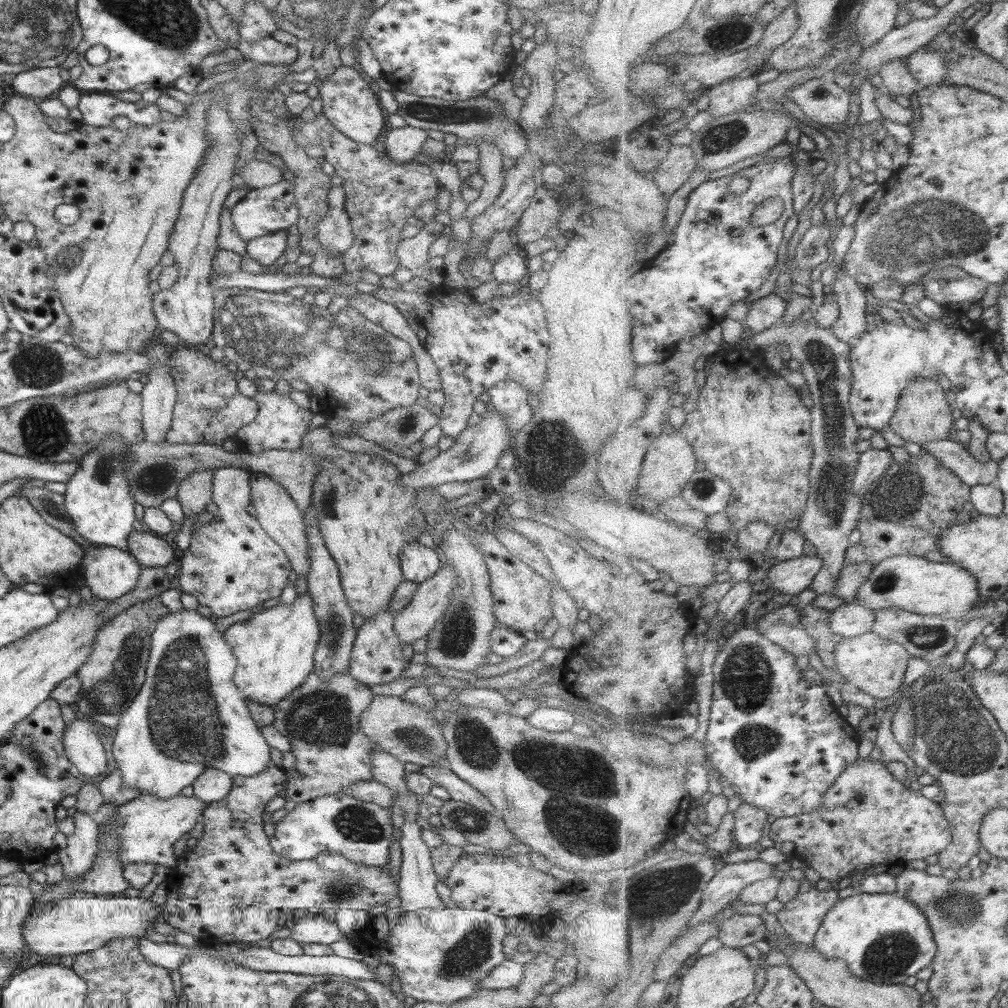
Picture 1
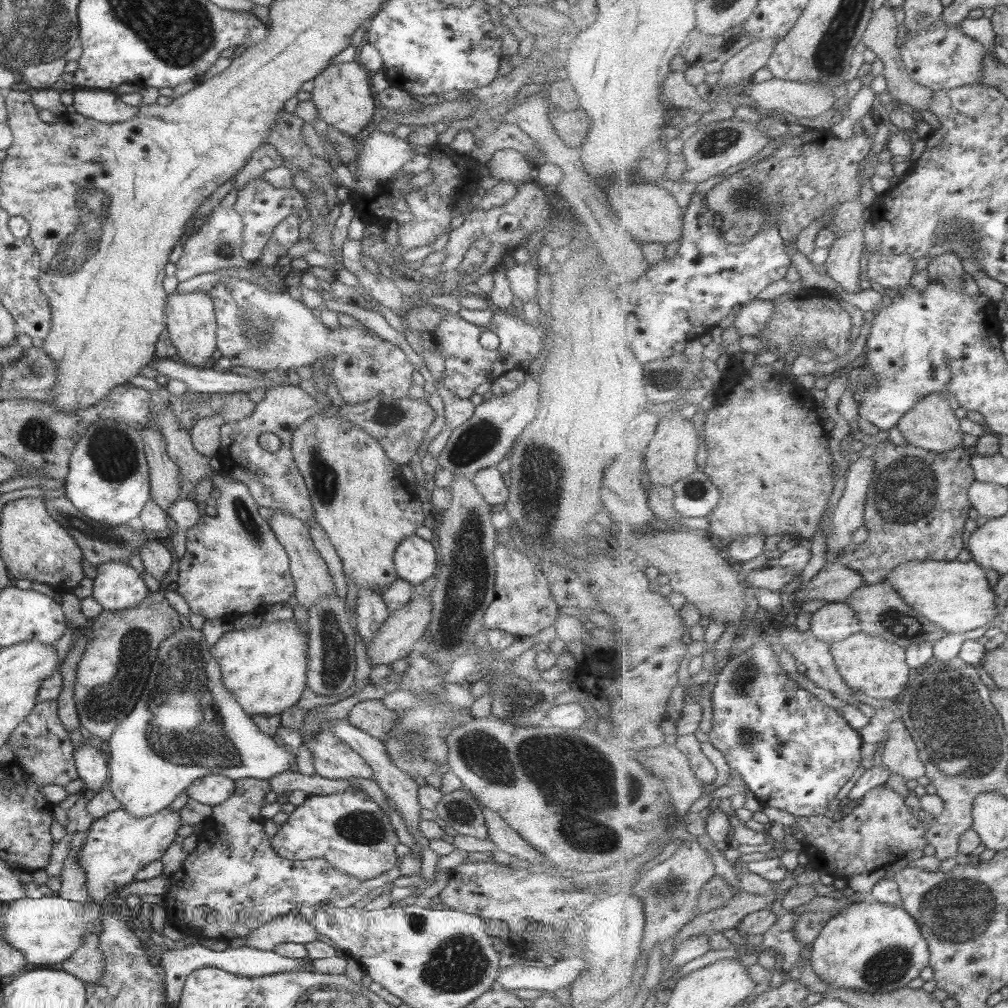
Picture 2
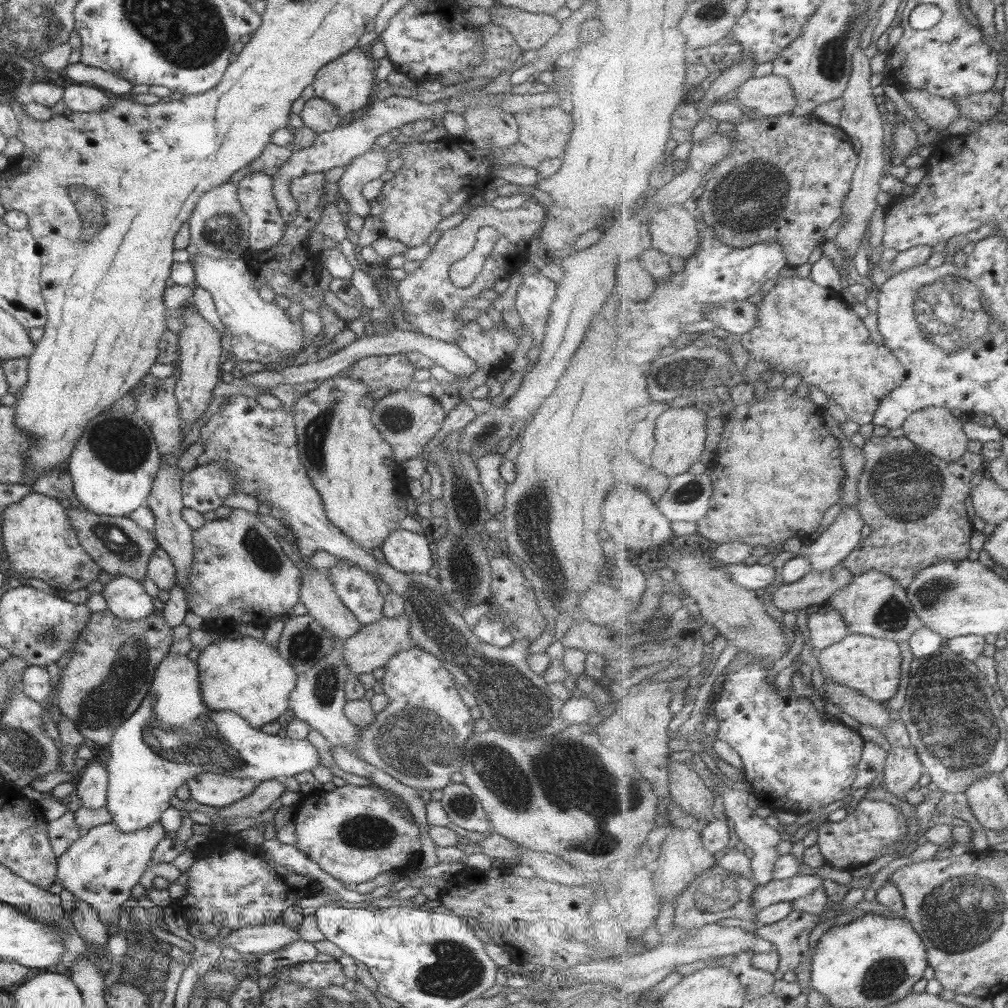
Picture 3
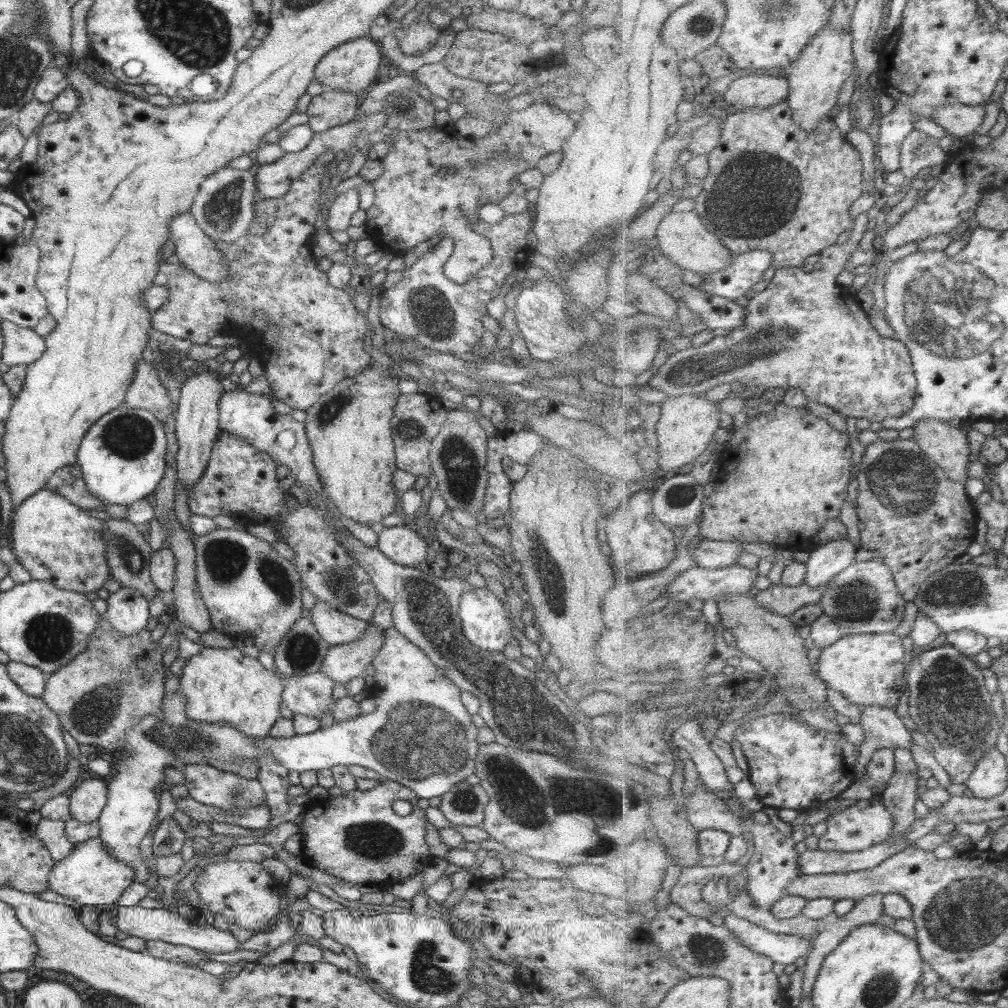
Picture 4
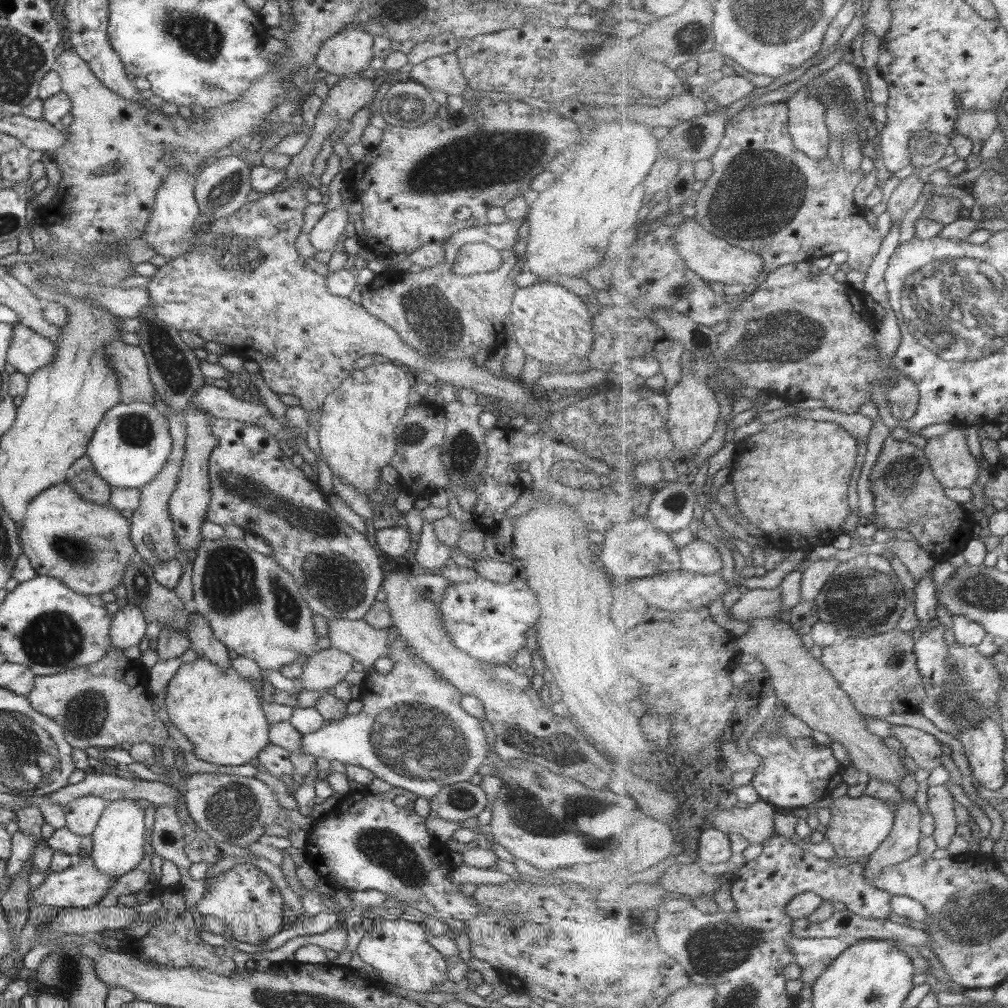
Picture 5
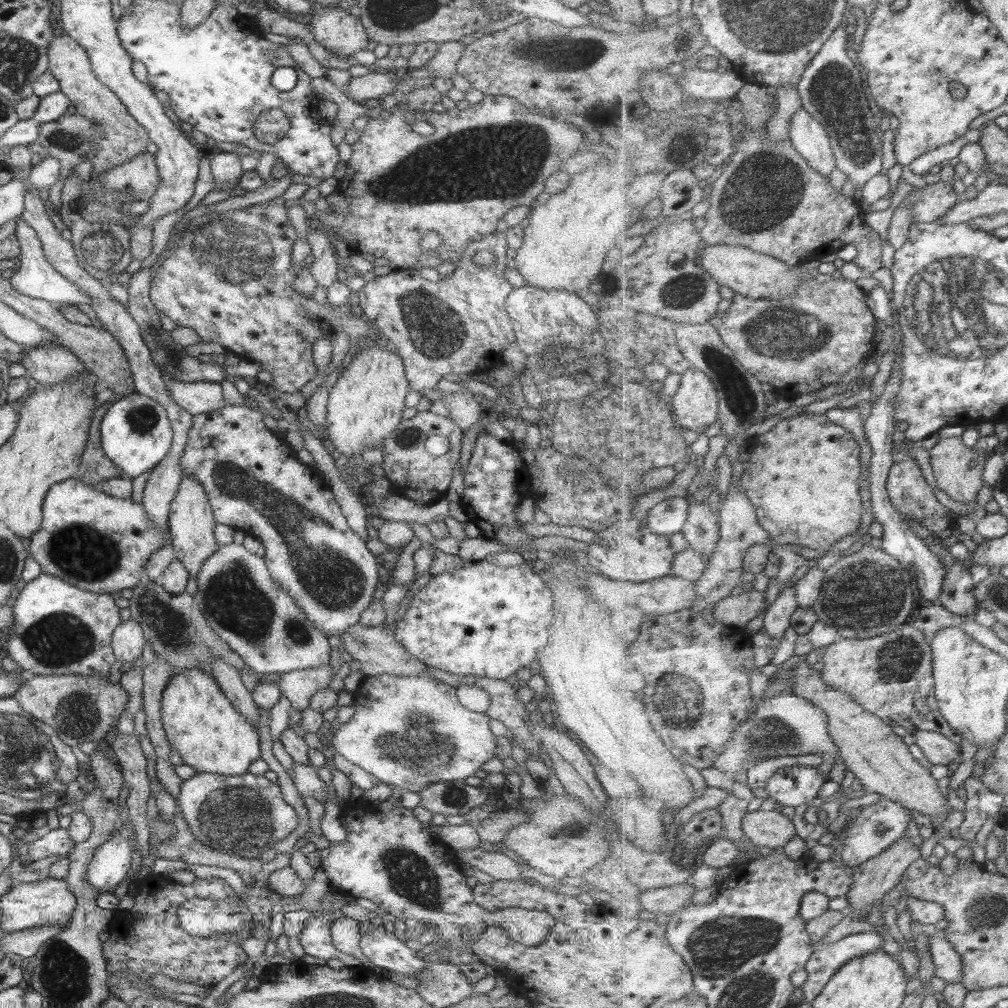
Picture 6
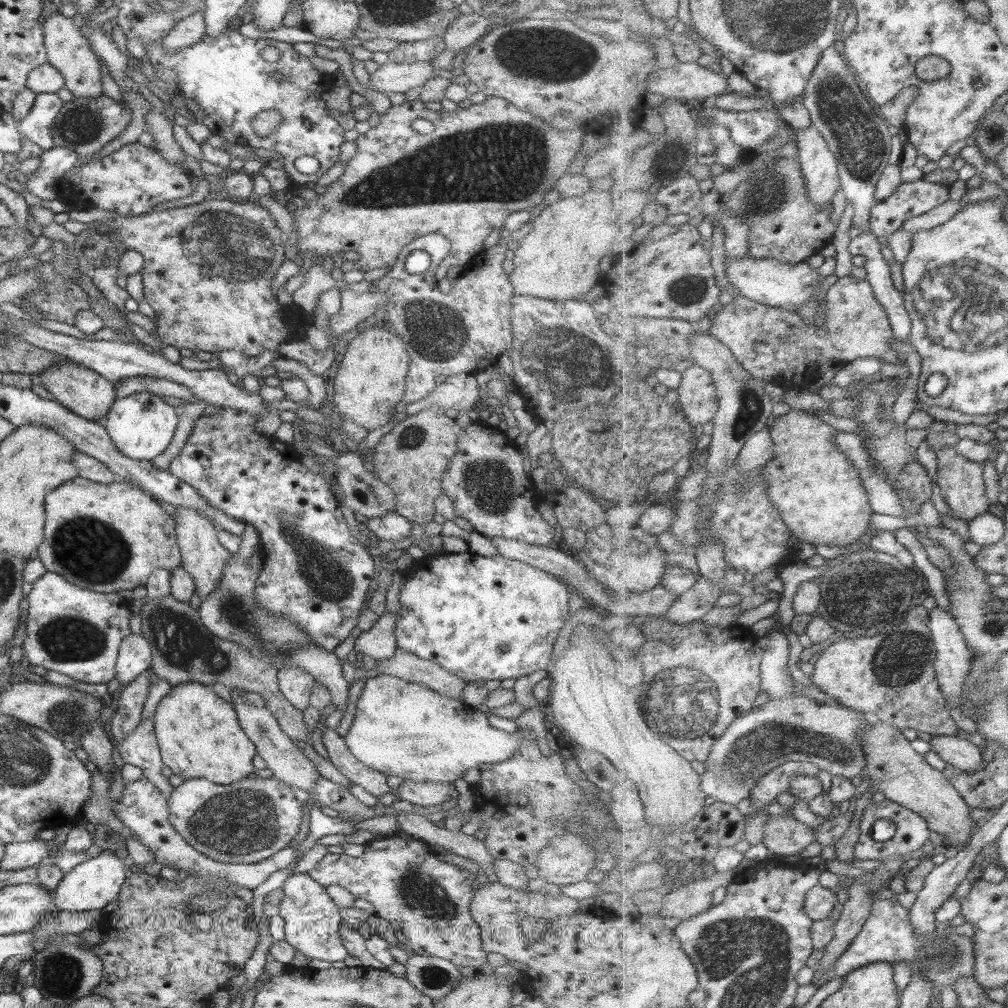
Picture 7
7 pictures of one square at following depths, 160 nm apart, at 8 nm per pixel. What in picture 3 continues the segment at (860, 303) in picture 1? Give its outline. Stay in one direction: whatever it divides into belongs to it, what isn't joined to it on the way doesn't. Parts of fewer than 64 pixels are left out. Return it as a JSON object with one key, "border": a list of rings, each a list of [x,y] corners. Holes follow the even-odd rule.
{"border":[[[859,48],[853,57],[852,75],[850,76],[848,90],[842,96],[844,106],[838,125],[845,132],[848,132],[849,136],[858,138],[861,142],[860,162],[854,172],[852,191],[849,192],[847,200],[844,202],[844,216],[846,216],[848,221],[840,228],[833,240],[839,248],[842,248],[842,254],[844,254],[846,260],[853,260],[853,256],[859,250],[859,242],[865,240],[868,234],[867,226],[869,226],[869,220],[871,220],[873,212],[879,208],[877,196],[882,191],[880,182],[888,169],[888,163],[885,160],[885,152],[887,151],[885,148],[885,126],[883,126],[885,116],[881,115],[879,106],[875,102],[873,86],[869,82],[871,76],[873,76],[873,72],[871,72],[869,58]]]}

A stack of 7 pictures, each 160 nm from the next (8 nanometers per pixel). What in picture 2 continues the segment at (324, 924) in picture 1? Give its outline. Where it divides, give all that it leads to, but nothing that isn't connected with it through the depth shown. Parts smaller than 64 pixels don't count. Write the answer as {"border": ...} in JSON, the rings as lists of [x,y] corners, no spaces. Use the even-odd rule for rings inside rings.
{"border":[[[290,912],[267,922],[263,927],[253,930],[245,939],[245,946],[253,950],[269,951],[273,946],[285,942],[305,945],[314,942],[317,932],[311,926],[311,920],[304,915]]]}

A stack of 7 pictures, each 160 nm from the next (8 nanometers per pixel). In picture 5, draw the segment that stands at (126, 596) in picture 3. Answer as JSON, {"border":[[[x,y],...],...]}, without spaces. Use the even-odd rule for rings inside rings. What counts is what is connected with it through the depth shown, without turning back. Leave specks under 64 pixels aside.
{"border":[[[124,600],[120,601],[118,610],[110,615],[110,644],[120,649],[138,645],[145,634],[145,625],[141,609]]]}

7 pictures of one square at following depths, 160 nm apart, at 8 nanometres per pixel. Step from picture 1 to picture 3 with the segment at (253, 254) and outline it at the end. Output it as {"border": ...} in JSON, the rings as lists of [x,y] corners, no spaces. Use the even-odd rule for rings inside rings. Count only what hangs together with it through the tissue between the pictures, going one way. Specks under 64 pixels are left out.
{"border":[[[391,95],[383,100],[371,101],[371,106],[367,112],[360,118],[352,120],[349,124],[342,127],[337,126],[329,132],[316,134],[315,142],[309,148],[292,152],[281,166],[277,166],[274,171],[270,172],[272,174],[273,198],[277,203],[281,218],[287,224],[287,222],[291,222],[294,219],[294,216],[298,215],[298,202],[291,196],[288,189],[288,182],[291,178],[314,172],[324,173],[329,168],[345,166],[351,162],[352,158],[367,152],[368,149],[375,146],[379,137],[388,130],[393,128],[399,129],[401,126],[422,119],[431,121],[433,119],[441,119],[445,113],[462,115],[463,111],[465,111],[463,104],[464,102],[459,97],[449,97],[447,102],[434,101],[429,104],[423,104],[409,97]]]}

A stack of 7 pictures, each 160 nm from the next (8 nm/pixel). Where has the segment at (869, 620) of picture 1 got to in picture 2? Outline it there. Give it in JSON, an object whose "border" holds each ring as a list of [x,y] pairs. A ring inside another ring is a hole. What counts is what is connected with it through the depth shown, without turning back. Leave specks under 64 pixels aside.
{"border":[[[827,603],[812,613],[811,629],[819,640],[833,644],[862,630],[860,616],[847,603]]]}

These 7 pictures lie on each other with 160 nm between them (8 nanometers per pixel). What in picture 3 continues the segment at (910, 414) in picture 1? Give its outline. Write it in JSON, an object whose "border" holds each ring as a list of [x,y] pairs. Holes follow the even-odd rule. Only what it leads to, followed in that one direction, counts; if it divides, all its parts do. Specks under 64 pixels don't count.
{"border":[[[930,406],[914,412],[902,430],[903,436],[915,445],[945,462],[957,462],[967,454],[970,438],[964,431],[964,422],[946,407]]]}

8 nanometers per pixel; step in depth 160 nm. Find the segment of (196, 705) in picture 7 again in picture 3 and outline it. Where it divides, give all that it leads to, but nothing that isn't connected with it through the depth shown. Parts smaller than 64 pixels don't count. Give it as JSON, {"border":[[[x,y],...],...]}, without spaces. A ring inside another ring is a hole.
{"border":[[[250,636],[233,640],[219,638],[218,642],[203,646],[195,662],[199,671],[200,695],[207,708],[233,711],[255,730],[276,720],[288,709],[298,674],[281,658],[277,646],[271,647],[263,639]]]}

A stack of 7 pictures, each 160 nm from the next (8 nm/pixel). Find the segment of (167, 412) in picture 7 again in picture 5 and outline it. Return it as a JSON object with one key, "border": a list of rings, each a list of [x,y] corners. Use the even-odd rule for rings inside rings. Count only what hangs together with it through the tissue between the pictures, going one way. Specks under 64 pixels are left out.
{"border":[[[119,402],[97,423],[84,456],[89,459],[95,475],[110,488],[140,490],[167,461],[171,442],[167,420],[159,409],[145,402]]]}

